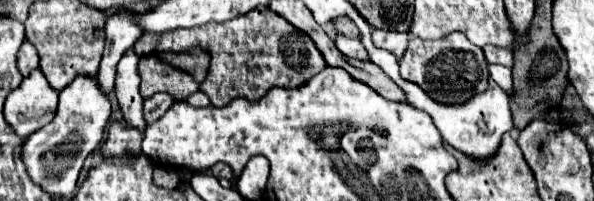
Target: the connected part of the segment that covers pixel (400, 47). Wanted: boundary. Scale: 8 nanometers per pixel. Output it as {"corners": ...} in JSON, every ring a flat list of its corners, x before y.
{"corners":[[374,30,372,34,374,44,382,46,384,50,390,50,400,58,406,52,408,46,408,32,396,32,396,30]]}

